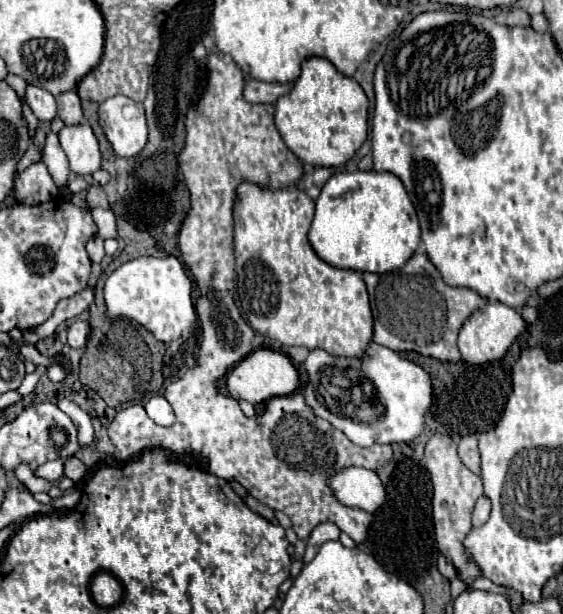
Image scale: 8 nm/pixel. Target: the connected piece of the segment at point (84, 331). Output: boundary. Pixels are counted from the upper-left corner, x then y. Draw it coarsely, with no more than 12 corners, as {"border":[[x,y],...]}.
{"border":[[75,320],[67,332],[69,346],[83,348],[89,324]]}

